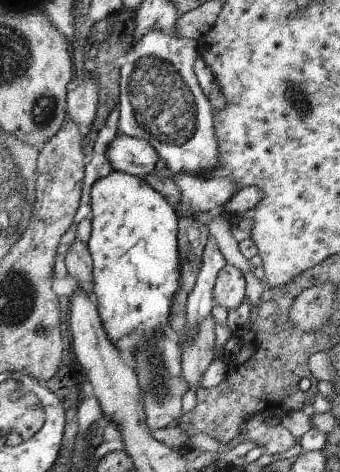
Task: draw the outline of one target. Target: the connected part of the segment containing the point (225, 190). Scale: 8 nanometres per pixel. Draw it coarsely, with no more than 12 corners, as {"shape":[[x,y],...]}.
{"shape":[[189,173],[173,180],[179,220],[219,212],[238,191],[233,177]]}

